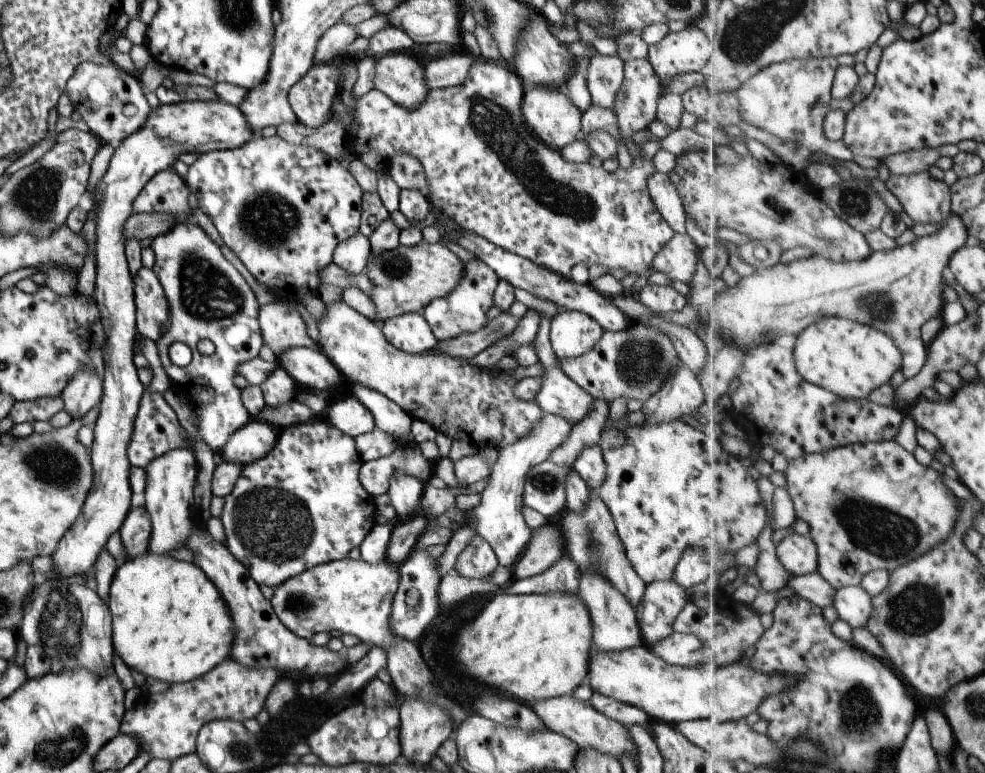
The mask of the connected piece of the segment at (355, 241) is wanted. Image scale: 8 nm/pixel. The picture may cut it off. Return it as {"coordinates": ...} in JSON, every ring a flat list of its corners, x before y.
{"coordinates":[[358,232,336,246,333,261,352,274,360,274,365,272,371,252,370,239]]}

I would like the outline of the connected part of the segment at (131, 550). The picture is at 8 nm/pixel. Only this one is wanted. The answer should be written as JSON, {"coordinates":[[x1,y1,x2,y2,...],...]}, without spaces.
{"coordinates":[[131,506,119,528,128,559,135,559,148,551,152,523,145,506]]}

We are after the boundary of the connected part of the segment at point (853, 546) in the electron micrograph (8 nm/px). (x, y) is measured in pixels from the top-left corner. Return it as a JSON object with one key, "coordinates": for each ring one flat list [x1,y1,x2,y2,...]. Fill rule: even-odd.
{"coordinates":[[896,440,858,443,801,456,790,461,790,468,784,474,797,518,810,524,811,537,819,544,819,571,838,589,863,586,864,578,871,572,892,572,915,558,922,558,936,546,940,548,958,530,956,524,962,518,960,498,946,487,942,472,935,465,920,464]]}

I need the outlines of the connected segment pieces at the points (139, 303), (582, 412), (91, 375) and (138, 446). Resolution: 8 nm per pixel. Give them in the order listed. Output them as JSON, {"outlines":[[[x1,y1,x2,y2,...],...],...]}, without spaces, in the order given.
{"outlines":[[[140,268,134,276,136,330,158,342,170,326,170,304,153,269]],[[535,311,540,314,540,326,538,326,538,332,536,332,536,338,534,338,532,344,536,348,536,354,538,354,538,360,542,364,542,388,540,392,536,394,536,404,539,404,540,408,544,410,544,413,554,414,554,416,560,416,560,418,566,418,568,422,572,422,572,426,576,426,580,420,584,420,590,410,592,410,592,404,594,404,594,398,588,394,583,388,580,388,571,378,566,376,563,369,558,366,559,358,554,353,550,344,550,325,551,320,548,319,543,312]],[[78,372,61,394,64,409,72,420,80,420,100,404,103,378,96,372]],[[144,389,138,414,136,414,136,420,134,420,132,436,128,443,127,452,130,464,146,468,154,458,164,456,172,450,178,450,178,448,192,449,186,433,178,420,178,416,176,416,175,410,166,402,162,393,148,392]]]}

